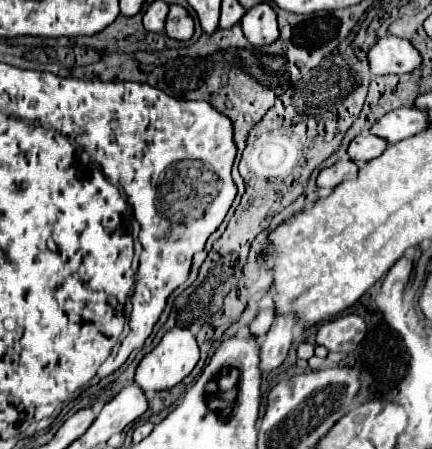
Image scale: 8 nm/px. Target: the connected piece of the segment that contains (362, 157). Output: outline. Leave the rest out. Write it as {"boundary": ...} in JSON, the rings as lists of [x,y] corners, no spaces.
{"boundary":[[[358,135],[348,145],[348,157],[356,165],[362,165],[374,157],[380,157],[386,149],[386,141],[374,135]]]}

